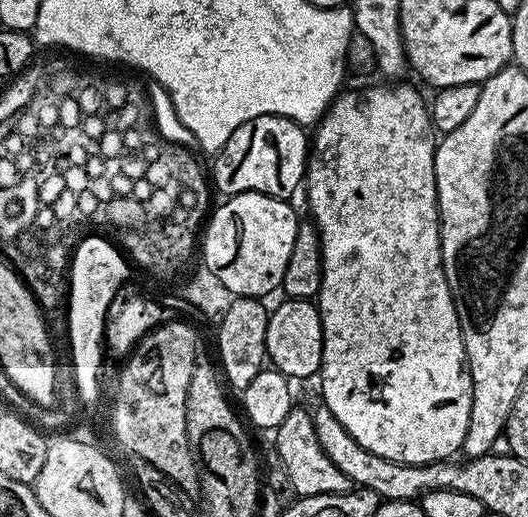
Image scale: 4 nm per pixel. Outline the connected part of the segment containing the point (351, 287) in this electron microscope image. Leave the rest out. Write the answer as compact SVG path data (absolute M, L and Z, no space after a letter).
M387 85L391 87L367 87L364 91L344 90L335 96L331 106L327 108L326 115L319 120L313 131L313 138L309 143L309 154L307 156L307 174L305 176L305 192L307 191L307 207L311 210L310 218L313 220L315 227L319 230L319 244L321 245L321 257L323 258L323 276L319 286L317 296L317 306L319 316L321 317L321 329L323 330L323 369L321 380L323 379L323 399L322 402L345 425L347 432L369 453L377 453L394 463L437 463L447 461L452 458L454 451L458 452L465 441L465 429L469 429L471 420L471 374L467 368L467 354L465 353L465 341L461 333L459 318L455 312L455 302L451 296L451 290L447 284L447 278L443 272L443 254L441 253L441 241L439 240L439 202L437 201L437 189L435 188L435 145L437 142L436 132L431 125L431 113L425 99L422 99L417 92L411 87L399 87L403 85Z

